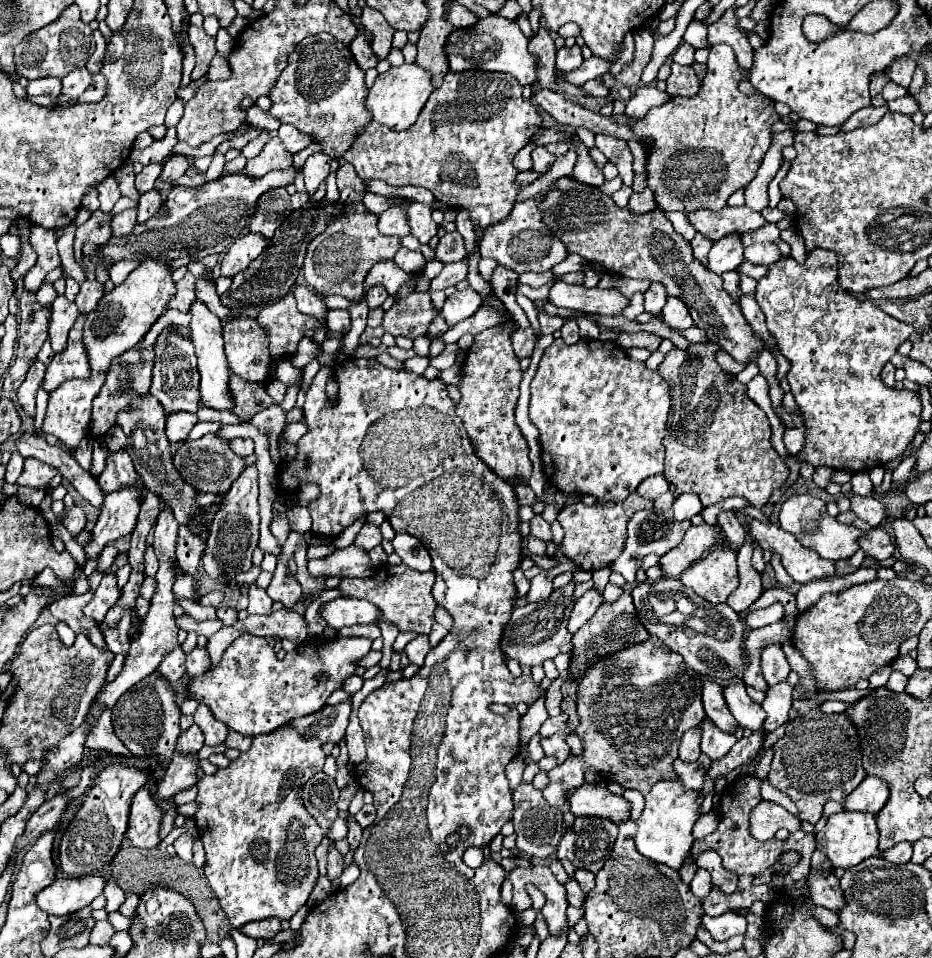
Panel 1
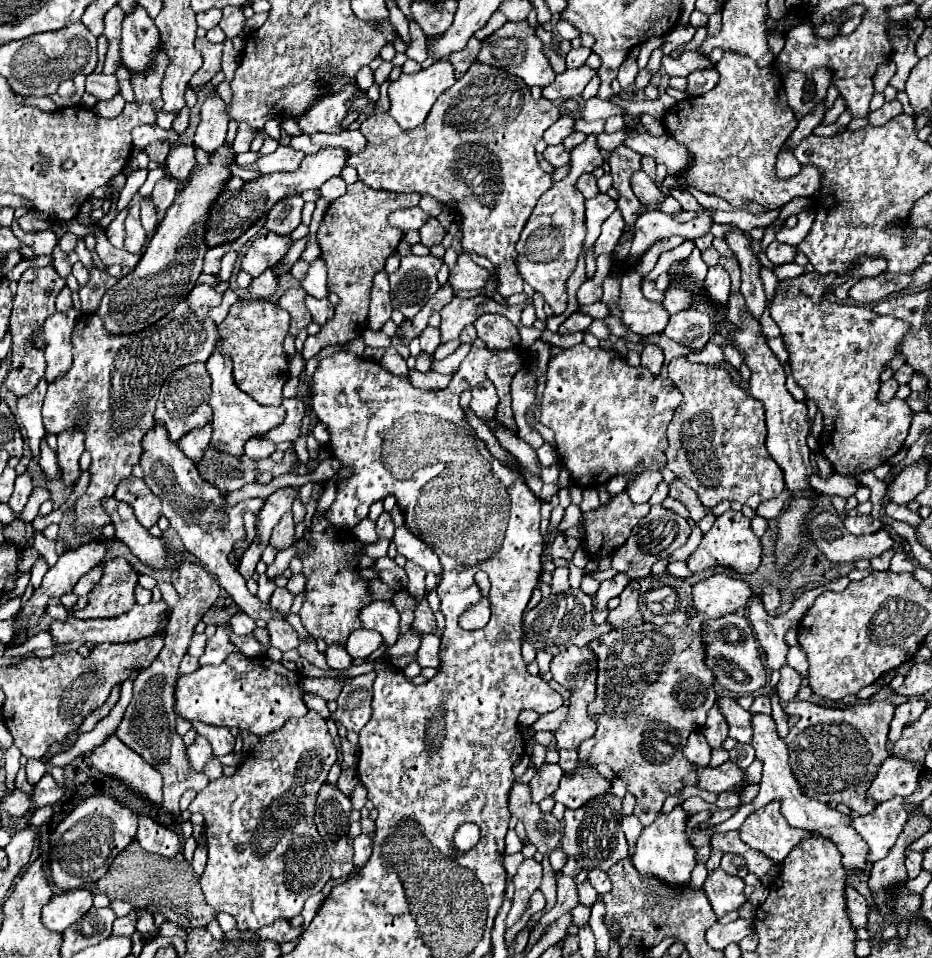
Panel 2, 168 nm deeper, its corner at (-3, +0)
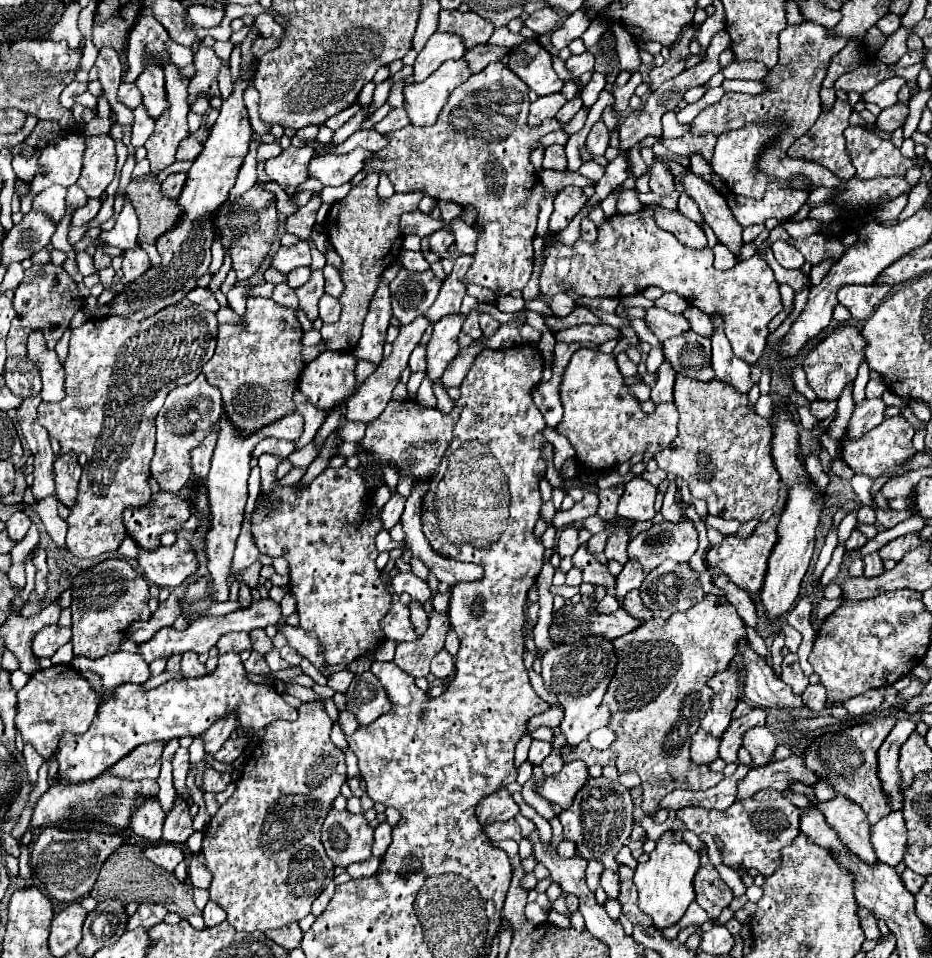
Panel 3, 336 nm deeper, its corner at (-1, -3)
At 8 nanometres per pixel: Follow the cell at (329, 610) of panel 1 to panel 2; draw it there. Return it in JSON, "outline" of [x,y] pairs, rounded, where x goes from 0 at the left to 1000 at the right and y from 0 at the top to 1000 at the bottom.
{"outline":[[[403,626],[386,639],[386,647],[391,656],[403,658],[410,662],[414,672],[423,672],[429,662],[429,641],[421,628]]]}

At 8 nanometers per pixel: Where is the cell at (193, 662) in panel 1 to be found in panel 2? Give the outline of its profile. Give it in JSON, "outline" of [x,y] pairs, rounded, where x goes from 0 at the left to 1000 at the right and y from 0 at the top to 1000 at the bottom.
{"outline":[[[234,656],[232,662],[223,668],[221,678],[219,678],[217,687],[215,687],[215,693],[217,693],[217,695],[219,695],[219,693],[230,693],[230,695],[234,695],[234,693],[238,693],[238,691],[242,689],[245,683],[249,683],[249,681],[253,681],[253,678],[255,678],[255,676],[253,676],[253,674],[249,672],[249,668],[247,668],[247,658]]]}

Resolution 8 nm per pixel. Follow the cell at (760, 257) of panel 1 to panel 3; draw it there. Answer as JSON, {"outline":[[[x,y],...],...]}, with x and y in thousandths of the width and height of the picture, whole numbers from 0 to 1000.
{"outline":[[[833,252],[828,254],[828,264],[833,268],[833,272],[841,279],[841,281],[858,281],[863,277],[863,268],[861,264],[854,262],[852,256],[845,256],[843,252]]]}

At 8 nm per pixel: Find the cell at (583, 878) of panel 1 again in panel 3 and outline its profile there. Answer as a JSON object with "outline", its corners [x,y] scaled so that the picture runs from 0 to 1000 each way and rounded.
{"outline":[[[648,907],[648,911],[644,913],[644,926],[650,930],[652,938],[661,938],[663,936],[663,930],[665,930],[663,920],[665,920],[663,913],[659,909],[655,909],[655,907]]]}

